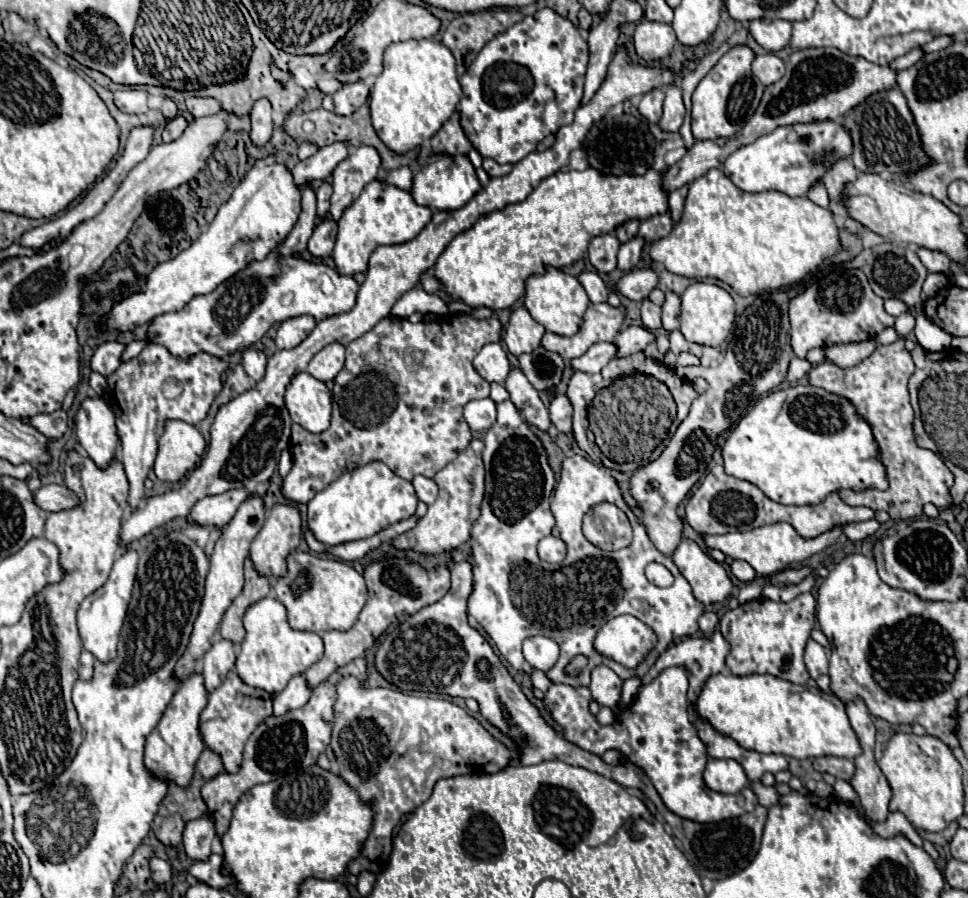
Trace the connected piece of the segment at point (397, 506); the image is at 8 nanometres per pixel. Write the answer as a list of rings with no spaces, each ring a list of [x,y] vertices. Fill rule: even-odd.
[[[370,462],[344,472],[308,502],[308,528],[322,544],[336,546],[374,536],[382,528],[412,516],[416,504],[418,498],[412,482],[396,476],[384,462]]]

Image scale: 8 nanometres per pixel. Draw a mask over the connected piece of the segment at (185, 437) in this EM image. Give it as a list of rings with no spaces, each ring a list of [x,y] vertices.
[[[168,420],[158,440],[154,472],[160,480],[176,482],[202,460],[204,450],[206,442],[196,426],[182,420]]]

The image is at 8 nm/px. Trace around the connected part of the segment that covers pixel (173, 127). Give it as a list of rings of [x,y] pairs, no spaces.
[[[176,116],[172,120],[166,122],[164,130],[162,130],[162,138],[164,142],[170,142],[170,140],[176,140],[180,138],[180,132],[184,132],[184,128],[188,126],[188,120],[184,116]]]

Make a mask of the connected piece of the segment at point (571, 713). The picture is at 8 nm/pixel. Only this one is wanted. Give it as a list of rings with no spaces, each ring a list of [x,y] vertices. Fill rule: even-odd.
[[[684,666],[666,668],[654,678],[650,684],[642,686],[634,702],[618,714],[618,722],[610,726],[600,726],[596,716],[590,712],[588,704],[592,694],[586,686],[570,686],[570,684],[550,684],[544,694],[544,708],[550,716],[562,726],[564,738],[586,752],[602,756],[606,750],[620,750],[632,764],[640,766],[652,784],[656,786],[664,804],[678,816],[706,822],[726,820],[732,816],[740,816],[752,810],[758,802],[752,792],[738,794],[722,794],[714,792],[704,784],[704,768],[706,768],[706,744],[698,736],[698,728],[692,724],[688,710],[688,670]]]

